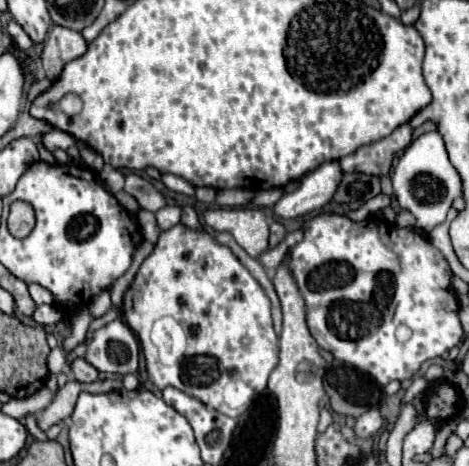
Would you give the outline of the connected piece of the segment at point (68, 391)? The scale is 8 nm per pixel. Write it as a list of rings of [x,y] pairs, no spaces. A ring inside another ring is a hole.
[[[67,381],[63,389],[59,389],[55,393],[55,399],[49,407],[43,409],[43,413],[39,415],[39,427],[45,431],[51,425],[65,421],[67,417],[71,417],[75,401],[79,397],[81,391],[89,391],[89,393],[105,393],[109,391],[109,385],[105,385],[103,381],[95,381],[95,383],[81,383],[81,381]]]

